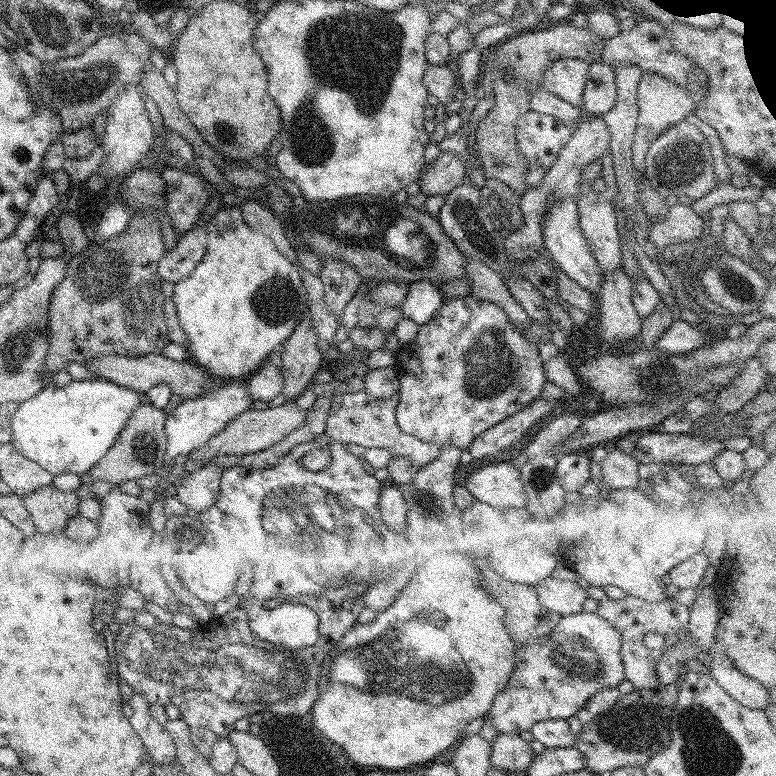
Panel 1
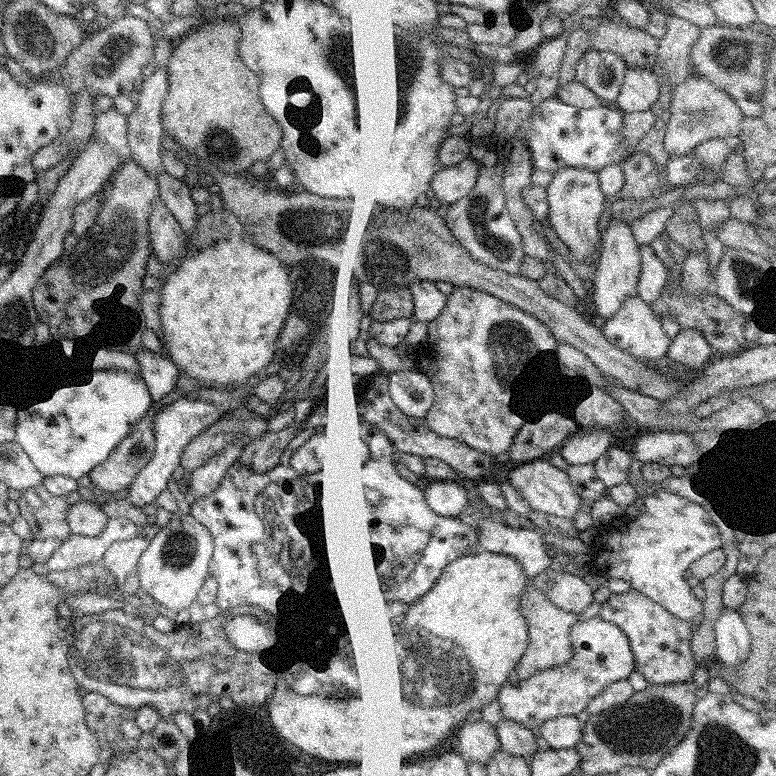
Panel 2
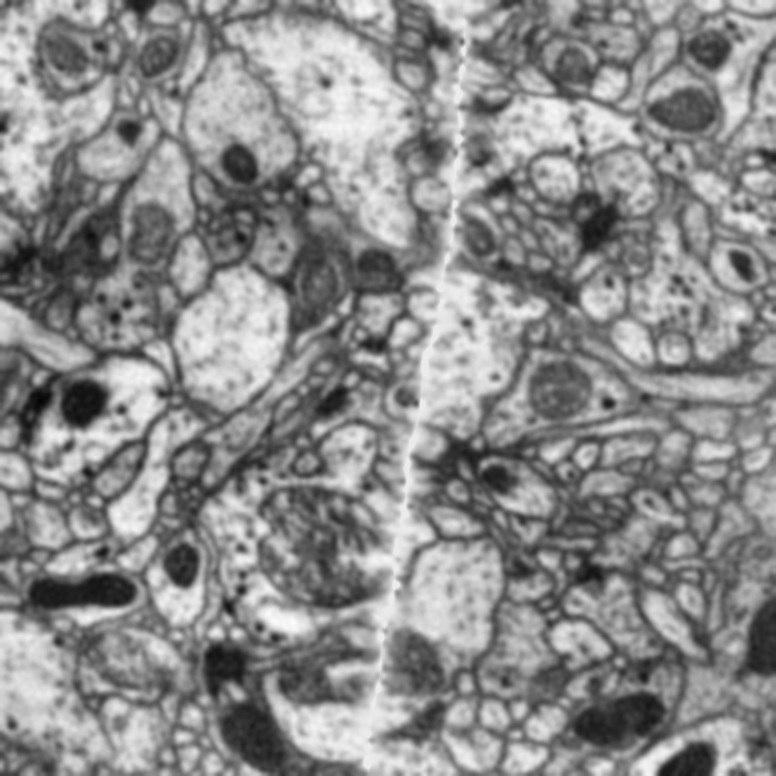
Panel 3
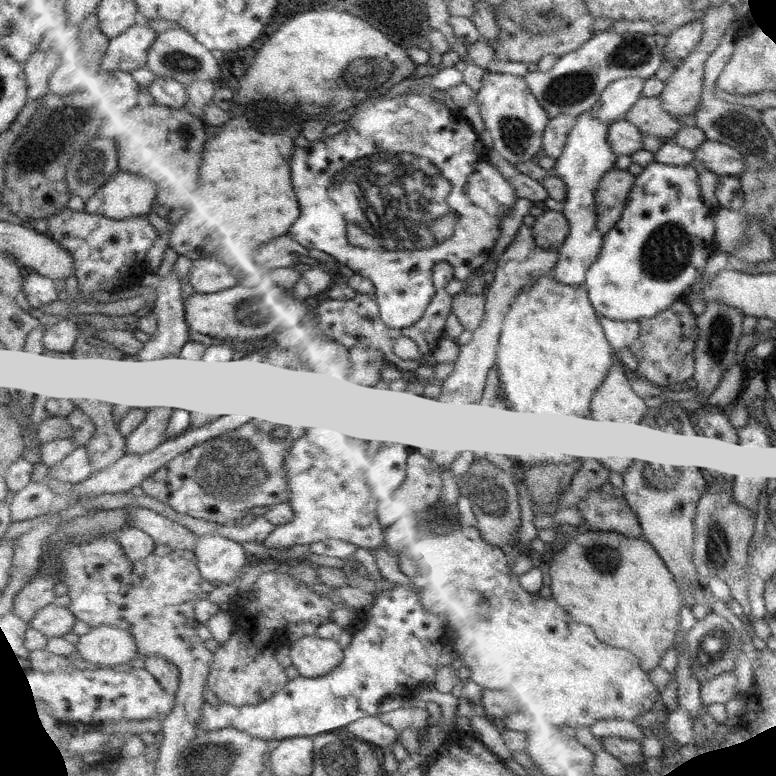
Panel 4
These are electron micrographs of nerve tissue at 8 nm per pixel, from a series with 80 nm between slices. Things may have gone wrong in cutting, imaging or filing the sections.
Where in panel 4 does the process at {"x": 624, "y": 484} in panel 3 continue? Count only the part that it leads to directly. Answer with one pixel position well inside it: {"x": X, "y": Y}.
{"x": 171, "y": 334}

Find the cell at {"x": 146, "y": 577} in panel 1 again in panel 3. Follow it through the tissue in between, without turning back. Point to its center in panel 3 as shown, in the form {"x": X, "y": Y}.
{"x": 133, "y": 559}

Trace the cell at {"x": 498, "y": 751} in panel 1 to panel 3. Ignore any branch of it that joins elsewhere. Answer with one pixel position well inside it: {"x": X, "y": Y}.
{"x": 494, "y": 715}

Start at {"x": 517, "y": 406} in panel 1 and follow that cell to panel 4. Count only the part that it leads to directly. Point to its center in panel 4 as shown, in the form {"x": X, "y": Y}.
{"x": 329, "y": 500}

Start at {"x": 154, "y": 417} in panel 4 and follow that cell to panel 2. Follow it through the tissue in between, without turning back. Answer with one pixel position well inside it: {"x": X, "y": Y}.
{"x": 671, "y": 449}

